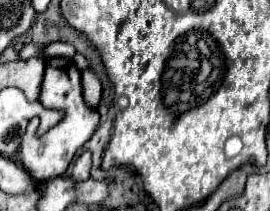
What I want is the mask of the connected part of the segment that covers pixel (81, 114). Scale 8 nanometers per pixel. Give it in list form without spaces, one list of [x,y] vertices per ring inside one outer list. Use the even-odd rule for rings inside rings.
[[[47,58],[45,62],[45,76],[41,84],[41,94],[39,94],[39,104],[43,108],[51,110],[61,110],[65,116],[61,122],[57,122],[51,130],[47,130],[43,136],[37,136],[39,128],[39,118],[33,118],[27,126],[27,132],[23,136],[19,154],[23,160],[23,166],[31,174],[35,174],[35,180],[47,182],[55,176],[65,174],[69,162],[73,160],[75,152],[93,136],[95,128],[99,126],[99,112],[97,108],[91,108],[83,100],[83,86],[81,86],[81,72],[75,66],[73,60],[69,58]]]

